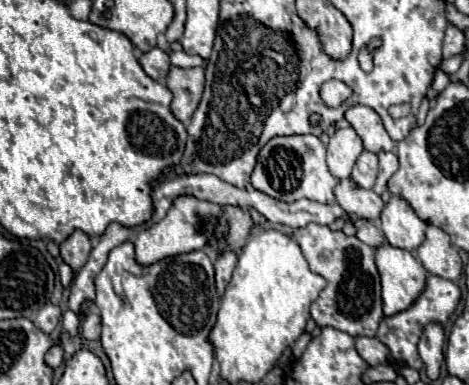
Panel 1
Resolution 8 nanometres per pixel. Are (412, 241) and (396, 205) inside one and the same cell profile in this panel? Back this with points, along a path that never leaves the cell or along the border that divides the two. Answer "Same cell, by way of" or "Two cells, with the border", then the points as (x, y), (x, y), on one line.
Same cell, by way of (414, 238)

